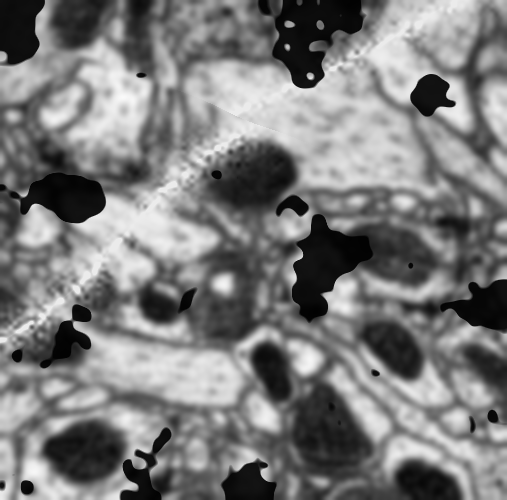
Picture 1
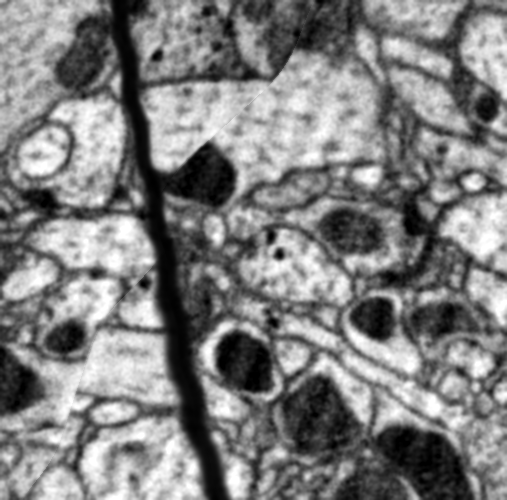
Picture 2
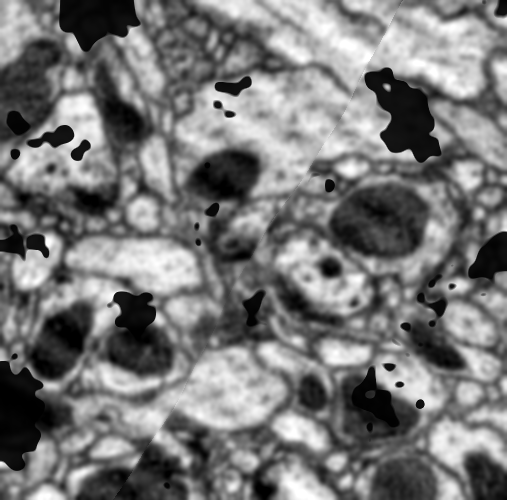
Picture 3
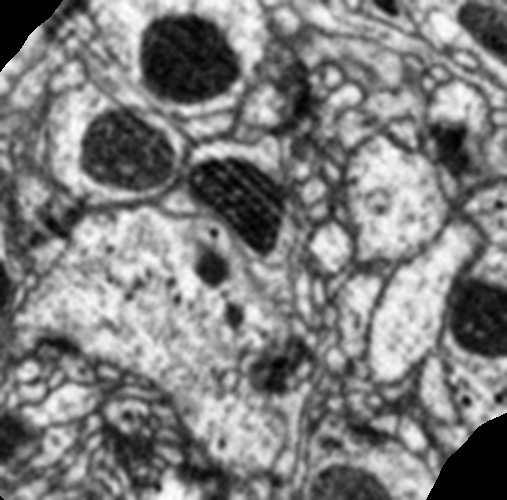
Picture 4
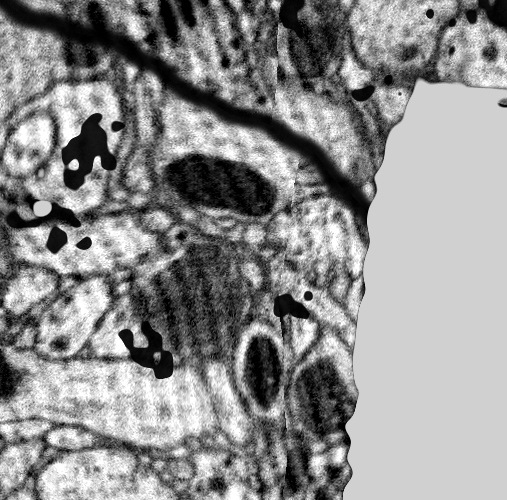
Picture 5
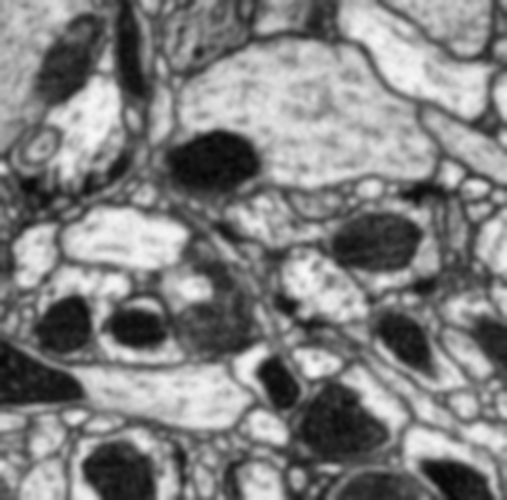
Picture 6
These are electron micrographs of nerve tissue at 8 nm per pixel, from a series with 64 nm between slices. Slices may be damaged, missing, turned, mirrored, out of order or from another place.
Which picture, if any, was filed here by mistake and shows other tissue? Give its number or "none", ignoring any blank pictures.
4

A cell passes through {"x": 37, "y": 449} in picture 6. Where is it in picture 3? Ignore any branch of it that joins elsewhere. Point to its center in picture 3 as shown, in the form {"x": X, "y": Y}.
{"x": 42, "y": 453}

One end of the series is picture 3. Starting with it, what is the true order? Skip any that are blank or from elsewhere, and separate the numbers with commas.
3, 6, 1, 2, 5

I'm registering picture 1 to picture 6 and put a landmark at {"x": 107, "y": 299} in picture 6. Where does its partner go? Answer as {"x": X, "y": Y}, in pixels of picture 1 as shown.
{"x": 139, "y": 276}

